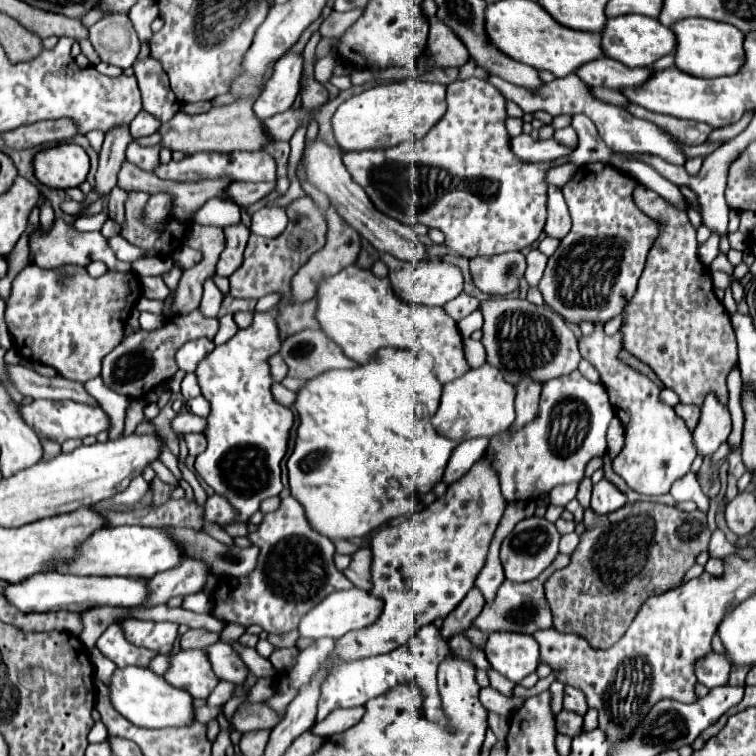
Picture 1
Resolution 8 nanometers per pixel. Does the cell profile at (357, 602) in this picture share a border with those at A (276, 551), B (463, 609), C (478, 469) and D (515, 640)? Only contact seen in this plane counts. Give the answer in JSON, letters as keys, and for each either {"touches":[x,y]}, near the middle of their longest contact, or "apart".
{"A":{"touches":[321,601]},"B":"apart","C":{"touches":[372,622]},"D":"apart"}

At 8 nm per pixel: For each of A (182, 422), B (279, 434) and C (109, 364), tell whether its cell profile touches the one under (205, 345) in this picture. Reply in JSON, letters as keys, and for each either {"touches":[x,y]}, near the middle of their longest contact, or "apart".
{"A":"apart","B":{"touches":[202,359]},"C":{"touches":[189,341]}}

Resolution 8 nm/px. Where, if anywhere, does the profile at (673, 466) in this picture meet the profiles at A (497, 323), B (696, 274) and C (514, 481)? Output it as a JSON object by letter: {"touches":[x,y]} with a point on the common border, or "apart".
{"A":{"touches":[578,348]},"B":{"touches":[623,340]},"C":{"touches":[608,398]}}

